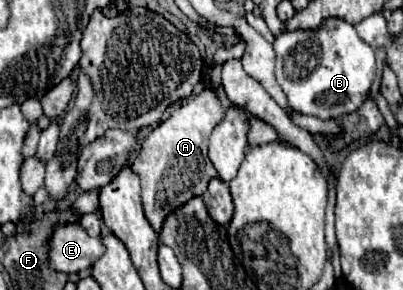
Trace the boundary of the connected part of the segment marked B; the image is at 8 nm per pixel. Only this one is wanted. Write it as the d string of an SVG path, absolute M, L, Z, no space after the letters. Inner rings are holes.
M327 19L315 31L289 31L275 37L275 77L297 113L313 115L323 121L357 111L375 79L375 53L359 39L353 25L343 19Z

